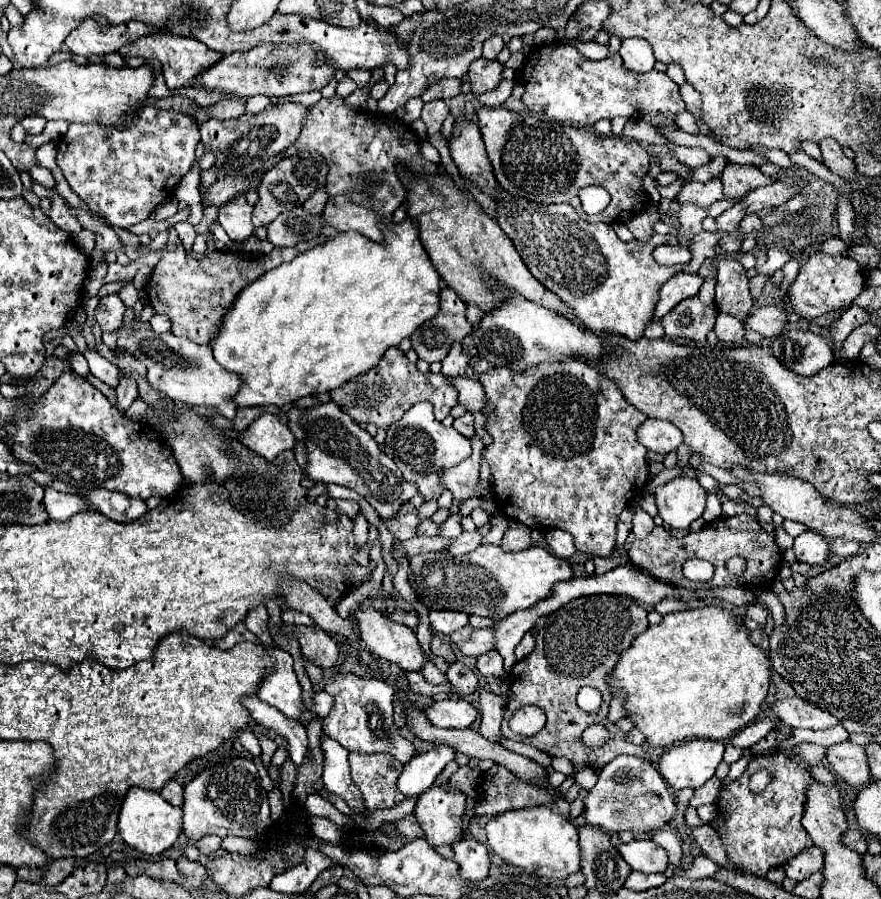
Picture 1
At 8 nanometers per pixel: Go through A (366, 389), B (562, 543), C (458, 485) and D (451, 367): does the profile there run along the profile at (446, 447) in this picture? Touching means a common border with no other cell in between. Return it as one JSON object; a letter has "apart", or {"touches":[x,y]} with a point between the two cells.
{"A":{"touches":[412,406]},"B":"apart","C":{"touches":[455,464]},"D":"apart"}

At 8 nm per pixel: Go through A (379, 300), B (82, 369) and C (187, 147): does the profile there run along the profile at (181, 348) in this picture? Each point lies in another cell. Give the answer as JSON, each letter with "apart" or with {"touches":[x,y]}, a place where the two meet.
{"A":{"touches":[230,372]},"B":"apart","C":"apart"}

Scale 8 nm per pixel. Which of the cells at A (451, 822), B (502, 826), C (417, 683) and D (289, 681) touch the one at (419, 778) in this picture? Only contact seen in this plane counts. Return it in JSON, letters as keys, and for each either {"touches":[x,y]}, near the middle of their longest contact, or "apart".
{"A":{"touches":[426,790]},"B":"apart","C":"apart","D":"apart"}

